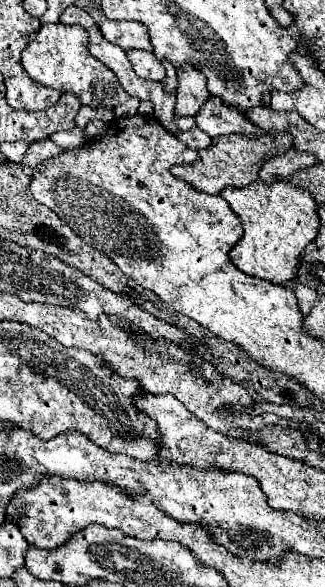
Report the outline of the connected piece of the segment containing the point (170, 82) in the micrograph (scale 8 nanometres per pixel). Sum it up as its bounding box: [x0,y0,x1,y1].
[162,61,178,93]

